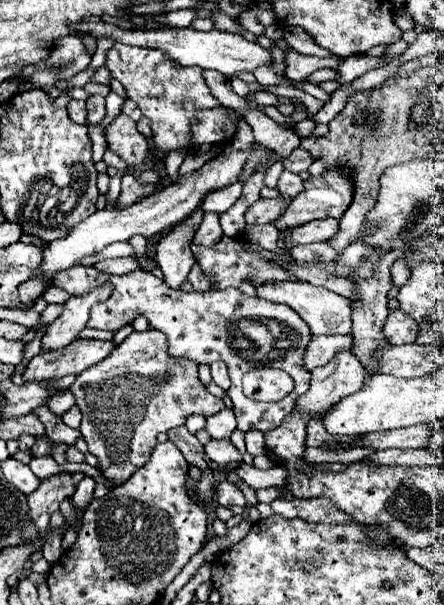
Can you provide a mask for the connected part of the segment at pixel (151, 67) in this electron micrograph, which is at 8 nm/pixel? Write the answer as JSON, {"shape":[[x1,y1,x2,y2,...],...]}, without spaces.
{"shape":[[114,44,106,54,106,66,112,72,112,78,126,88,126,96,134,100,142,114,152,122,152,140,158,146,154,154,160,160,168,150,186,148,190,144,190,124,196,122,196,110,218,106,218,100,204,84,202,70,180,68,164,50]]}

